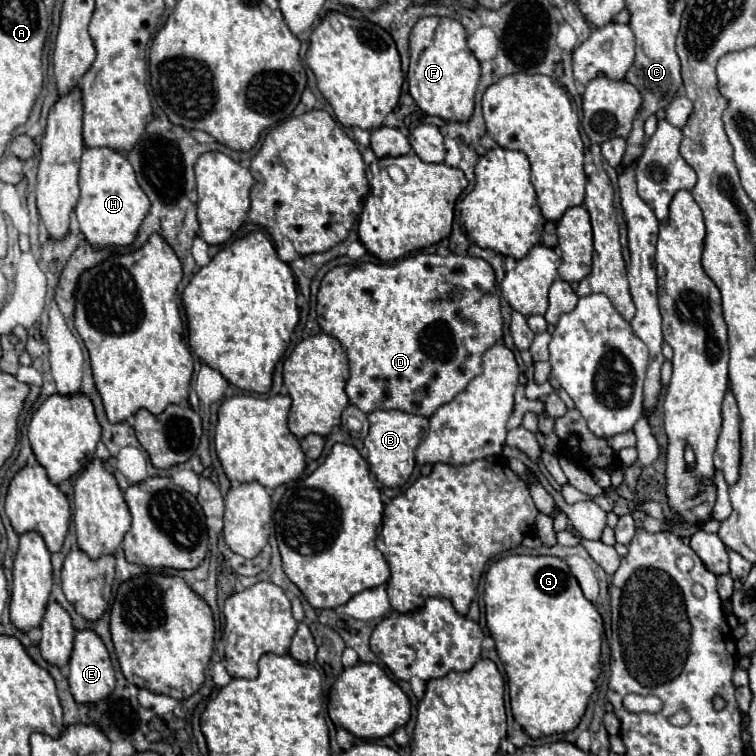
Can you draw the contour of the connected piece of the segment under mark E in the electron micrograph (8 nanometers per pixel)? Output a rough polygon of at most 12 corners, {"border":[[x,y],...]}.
{"border":[[92,629],[76,631],[68,665],[78,703],[112,693],[110,653]]}

